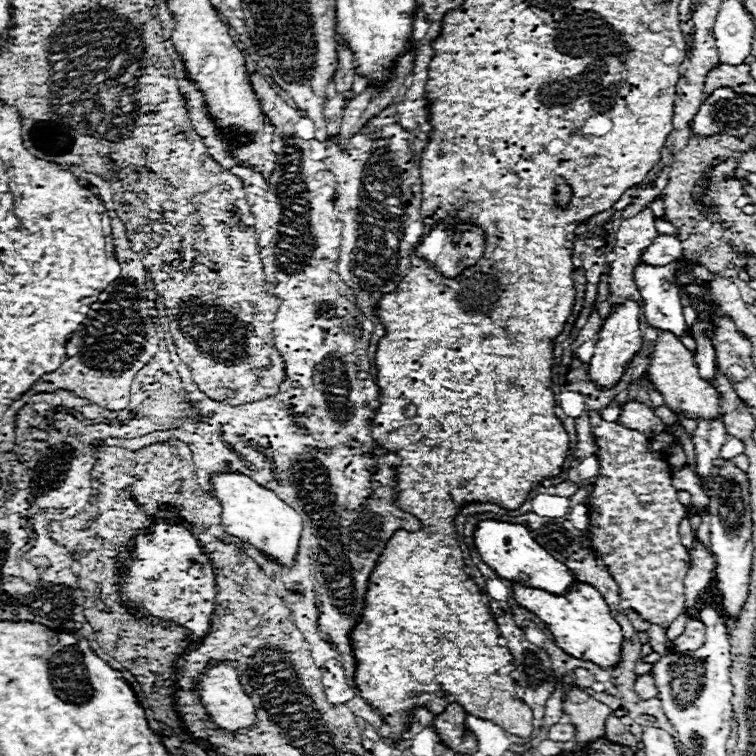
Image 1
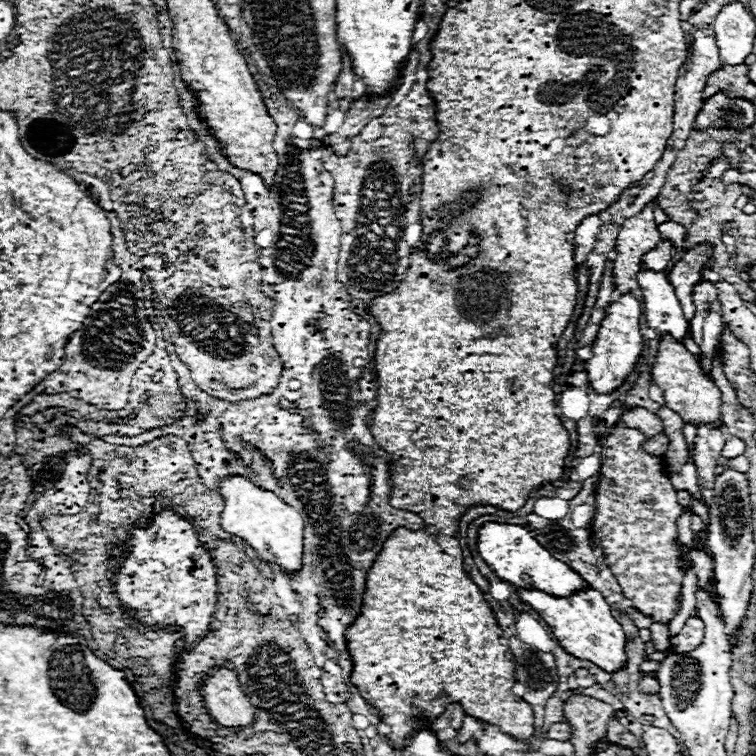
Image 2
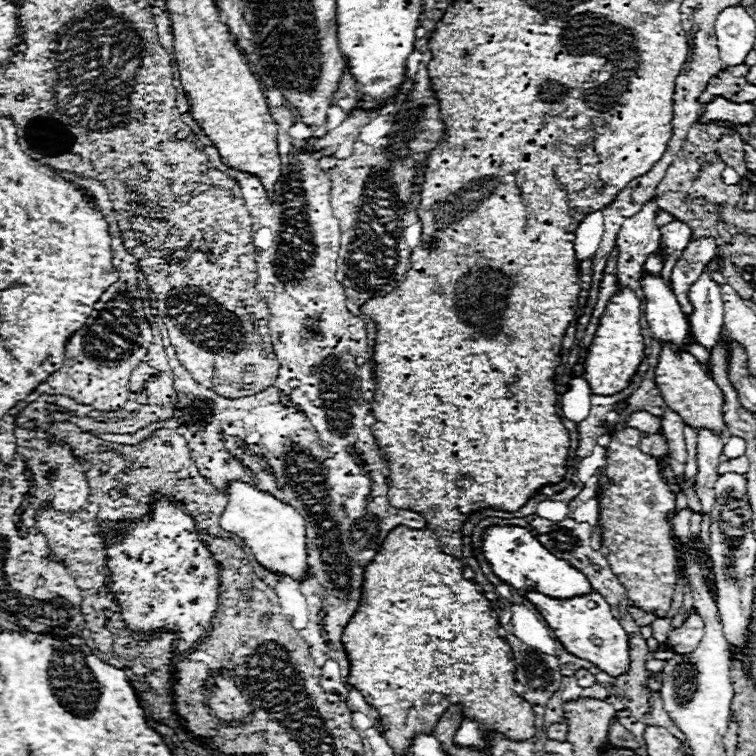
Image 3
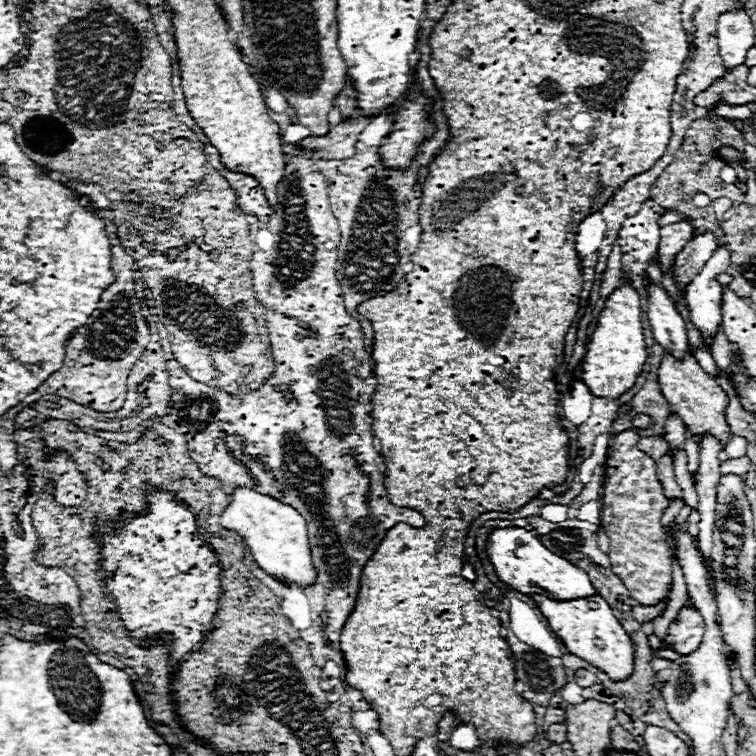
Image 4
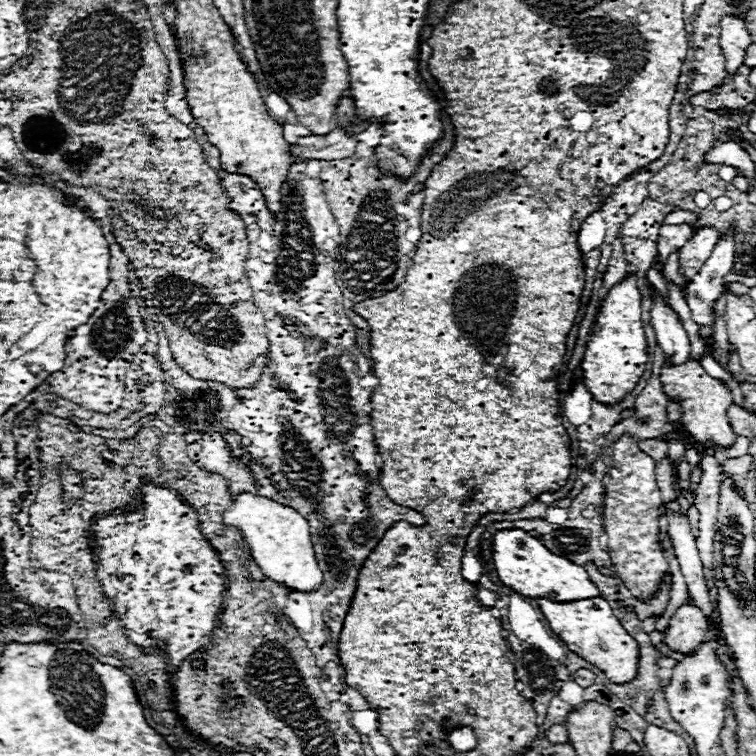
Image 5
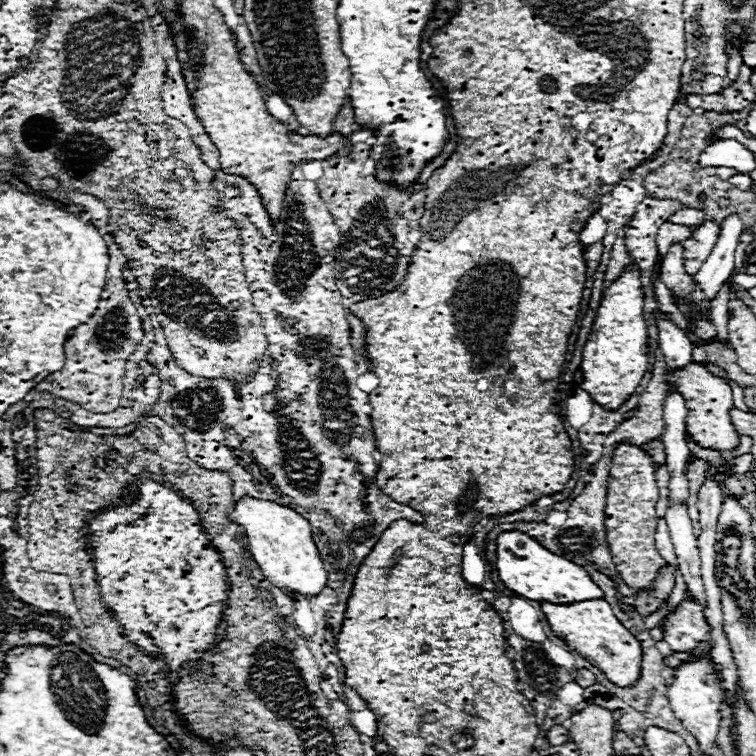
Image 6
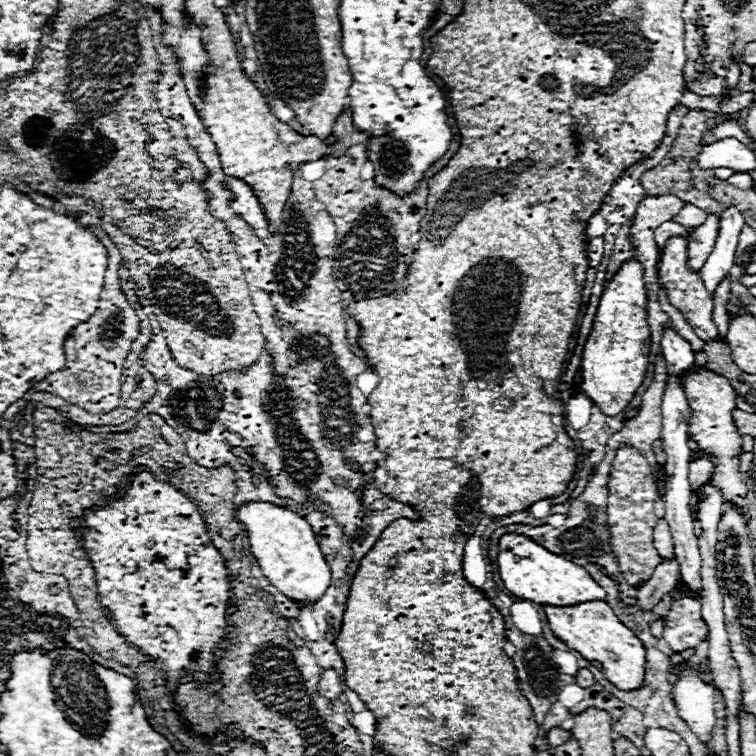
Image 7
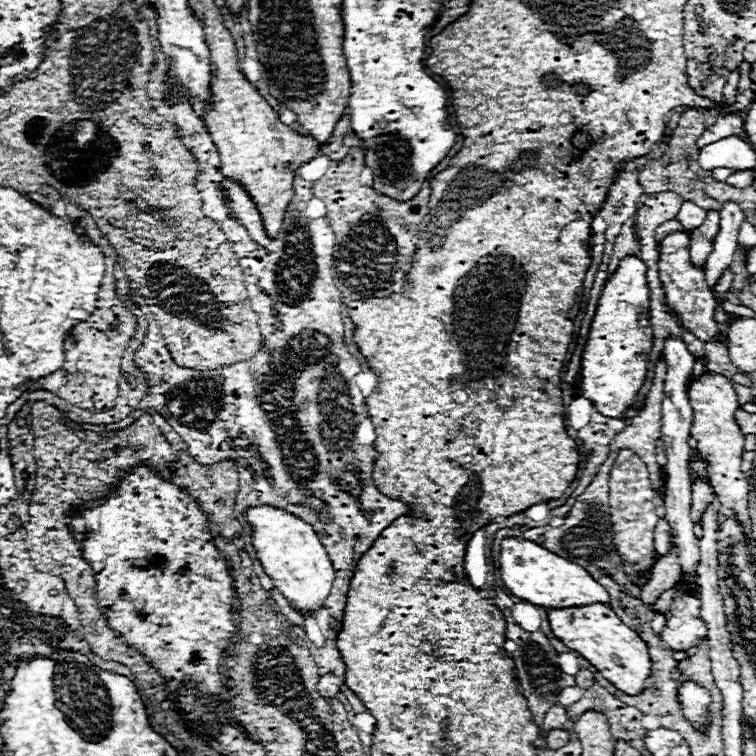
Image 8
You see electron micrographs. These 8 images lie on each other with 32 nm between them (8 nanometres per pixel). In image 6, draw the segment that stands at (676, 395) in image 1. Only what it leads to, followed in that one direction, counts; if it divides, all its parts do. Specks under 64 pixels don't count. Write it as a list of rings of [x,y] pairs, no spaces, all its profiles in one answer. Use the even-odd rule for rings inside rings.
[[[692,362],[678,372],[666,372],[666,382],[672,382],[674,388],[678,388],[678,392],[686,398],[686,408],[688,408],[686,428],[690,440],[694,440],[700,448],[716,450],[720,454],[728,454],[738,448],[740,434],[736,432],[730,420],[730,408],[734,406],[732,388],[724,378],[714,376],[702,364]]]

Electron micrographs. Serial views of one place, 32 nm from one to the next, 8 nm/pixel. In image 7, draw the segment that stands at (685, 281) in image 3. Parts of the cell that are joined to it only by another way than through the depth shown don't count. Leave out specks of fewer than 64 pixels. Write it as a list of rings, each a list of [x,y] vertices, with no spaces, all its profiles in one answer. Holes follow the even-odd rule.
[[[710,214],[706,222],[698,228],[694,228],[688,236],[688,266],[692,270],[700,270],[700,266],[706,262],[708,254],[712,252],[714,240],[718,234],[718,216]]]

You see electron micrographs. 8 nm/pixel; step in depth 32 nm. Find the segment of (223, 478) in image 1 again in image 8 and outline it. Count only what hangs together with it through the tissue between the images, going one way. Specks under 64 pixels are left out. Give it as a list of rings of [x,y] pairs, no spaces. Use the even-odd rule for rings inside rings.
[[[272,506],[250,508],[246,520],[252,526],[252,542],[258,558],[264,566],[264,572],[274,580],[274,586],[302,614],[320,610],[334,586],[334,568],[314,528],[300,518]]]

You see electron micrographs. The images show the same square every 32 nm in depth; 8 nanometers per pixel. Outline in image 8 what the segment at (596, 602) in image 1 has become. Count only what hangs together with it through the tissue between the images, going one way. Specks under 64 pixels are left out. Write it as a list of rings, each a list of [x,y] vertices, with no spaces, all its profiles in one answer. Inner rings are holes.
[[[590,604],[590,606],[576,606],[576,608],[562,608],[562,610],[548,610],[550,626],[556,638],[560,638],[570,650],[580,652],[598,672],[618,690],[626,694],[640,694],[644,692],[644,680],[652,672],[652,660],[648,656],[648,644],[630,628],[626,626],[610,606],[604,604]]]

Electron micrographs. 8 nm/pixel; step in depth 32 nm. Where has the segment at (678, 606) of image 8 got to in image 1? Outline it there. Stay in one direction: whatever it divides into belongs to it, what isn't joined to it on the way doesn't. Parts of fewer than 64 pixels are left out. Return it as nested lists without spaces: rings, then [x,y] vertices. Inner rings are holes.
[[[690,618],[684,632],[672,644],[676,652],[688,652],[700,648],[702,640],[704,640],[704,624],[698,618]]]

